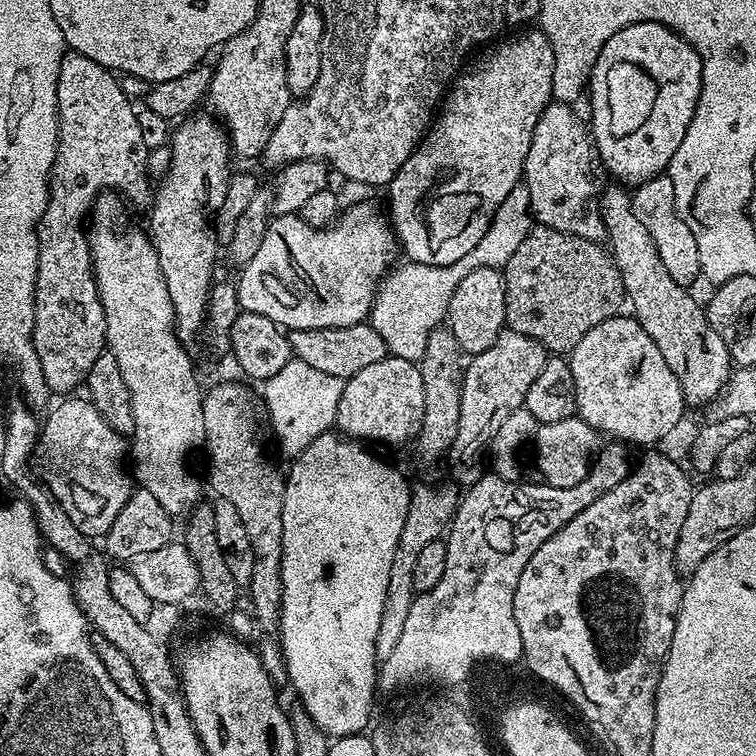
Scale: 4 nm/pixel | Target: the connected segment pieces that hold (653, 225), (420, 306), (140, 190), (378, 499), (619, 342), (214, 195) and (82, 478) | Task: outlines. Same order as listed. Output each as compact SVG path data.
M667 174L655 176L635 185L631 197L638 219L642 226L646 226L650 238L654 238L654 246L658 246L658 258L662 258L666 270L670 270L670 278L685 286L692 286L696 279L699 281L702 273L698 258L698 242L694 242L690 226L686 226L686 222L678 214L678 206L674 202L674 182L670 182Z
M521 182L514 186L514 190L510 190L510 194L506 194L506 202L498 206L494 218L488 224L486 234L482 234L478 246L474 246L470 254L463 255L448 266L404 262L404 265L401 263L393 267L376 289L370 313L370 322L386 342L389 355L417 363L425 353L426 341L430 334L445 321L450 298L458 282L462 282L462 278L466 278L470 270L503 269L504 264L510 262L514 250L518 250L522 238L526 238L533 226L534 213L530 202L530 190Z
M69 51L67 55L65 55L62 66L58 70L58 106L56 109L60 115L60 141L56 147L56 161L52 167L52 179L48 181L48 205L40 219L40 225L36 227L36 233L38 234L38 274L36 275L34 330L32 331L32 345L38 354L38 362L42 362L42 374L46 378L49 389L51 389L53 393L75 393L72 391L74 391L79 384L81 387L81 385L87 381L88 375L90 374L90 366L94 366L94 362L98 362L98 358L106 350L106 318L102 310L100 292L96 289L96 276L92 272L92 255L90 254L88 234L86 231L86 221L89 219L92 205L96 202L96 197L105 190L119 190L129 201L132 199L136 204L146 203L145 205L147 205L150 200L150 188L148 192L148 184L150 185L148 153L150 149L146 146L146 142L142 142L142 129L138 127L138 118L136 117L137 109L135 107L132 108L131 102L128 101L127 94L124 93L123 86L115 79L119 80L109 69L73 51Z
M329 430L322 433L299 456L291 461L292 469L286 472L284 481L284 505L282 506L282 602L280 603L280 623L278 643L284 655L284 665L288 671L287 683L300 695L299 707L304 708L310 718L329 738L354 736L369 727L368 715L372 712L372 699L378 696L378 661L376 659L376 639L378 638L378 618L382 618L382 602L386 602L386 586L390 582L390 562L394 562L394 550L398 546L398 534L402 534L402 522L406 518L408 503L412 497L410 484L396 468L391 468L380 456L371 452L371 447L357 442L343 434Z
M624 315L598 322L571 350L576 415L605 437L634 446L656 446L679 426L684 416L682 386L678 386L674 370L666 366L662 350L654 346L654 338L631 315Z
M211 115L208 116L200 116L197 120L188 118L175 125L170 136L172 157L168 173L159 181L157 188L160 189L157 192L155 189L151 205L152 244L166 278L166 290L170 290L176 333L184 342L188 342L195 332L197 335L204 326L206 302L217 275L218 241L214 235L214 221L234 172L234 153L228 143L228 134Z
M64 398L60 405L42 420L42 452L48 455L48 476L46 475L46 487L52 491L54 498L70 514L70 522L82 530L90 538L103 537L110 530L114 518L118 518L118 510L126 506L128 495L133 492L134 484L130 479L130 448L125 437L115 432L98 414L98 410L91 400L81 398Z

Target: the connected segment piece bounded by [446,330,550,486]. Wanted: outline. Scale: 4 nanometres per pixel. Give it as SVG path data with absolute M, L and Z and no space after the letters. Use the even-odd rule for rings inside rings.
M505 330L494 338L490 350L482 350L482 354L467 361L462 382L462 410L458 410L458 434L446 457L457 485L467 486L480 479L480 467L483 464L485 467L498 426L502 426L503 420L514 414L514 410L523 408L526 390L530 390L530 382L538 378L542 366L546 366L549 355L548 349L534 338Z

